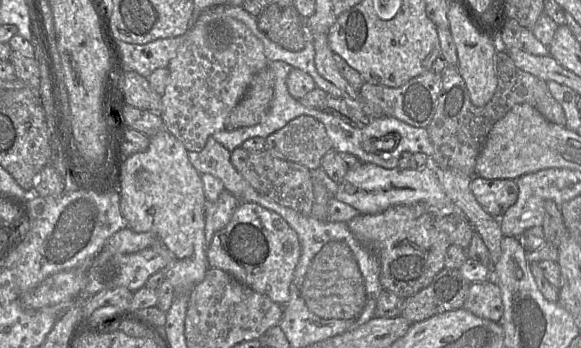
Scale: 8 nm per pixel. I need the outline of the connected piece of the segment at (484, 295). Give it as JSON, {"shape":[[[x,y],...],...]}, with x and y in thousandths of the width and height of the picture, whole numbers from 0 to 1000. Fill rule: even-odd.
{"shape":[[[854,807],[811,813],[797,885],[826,914],[859,925],[867,879]]]}

